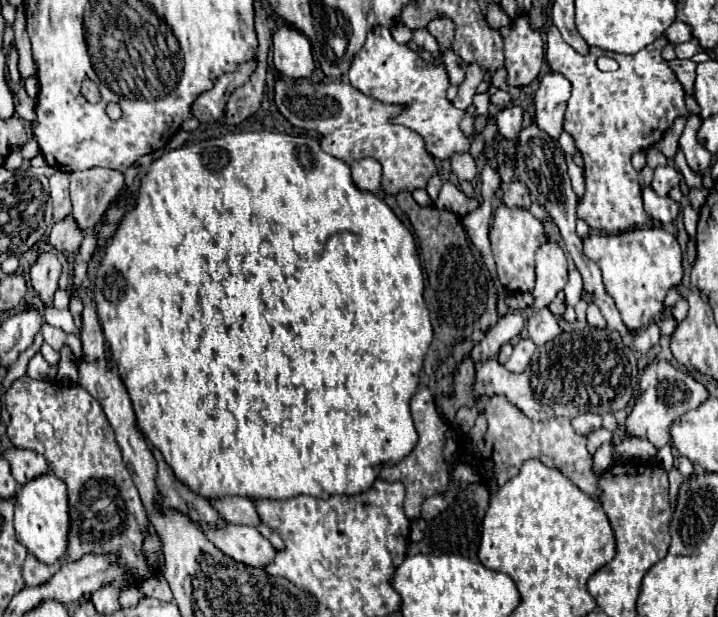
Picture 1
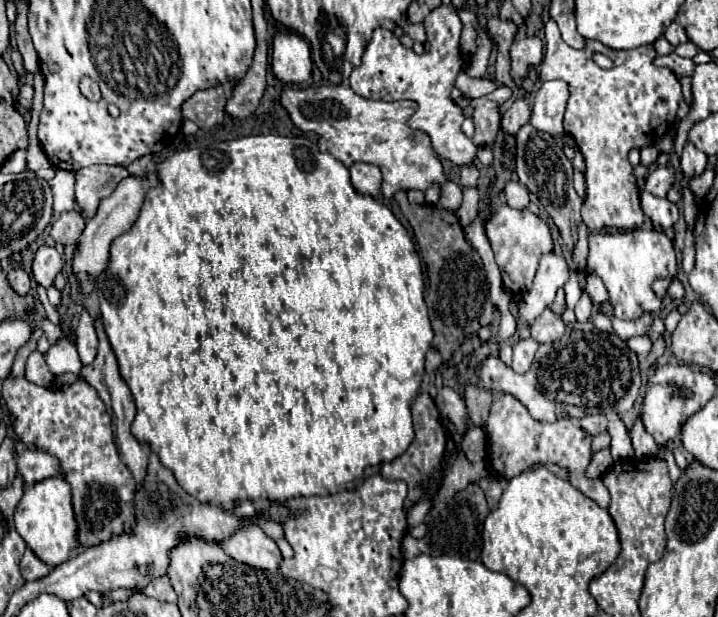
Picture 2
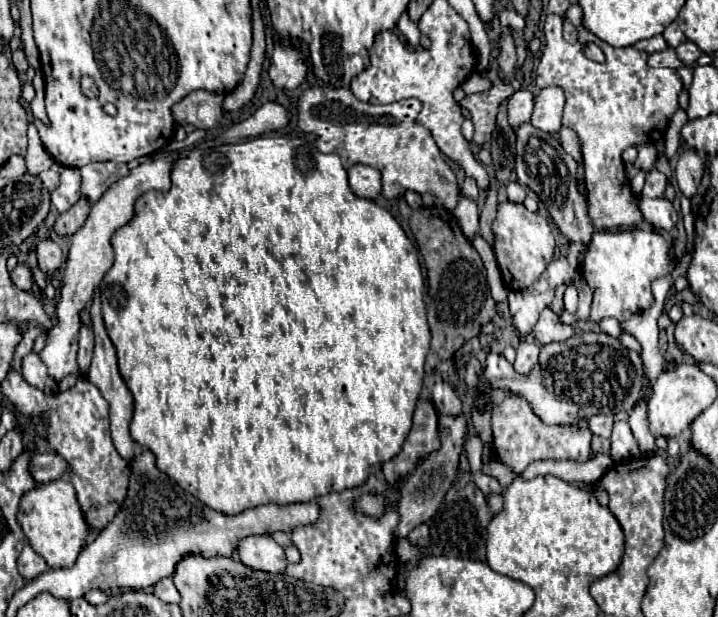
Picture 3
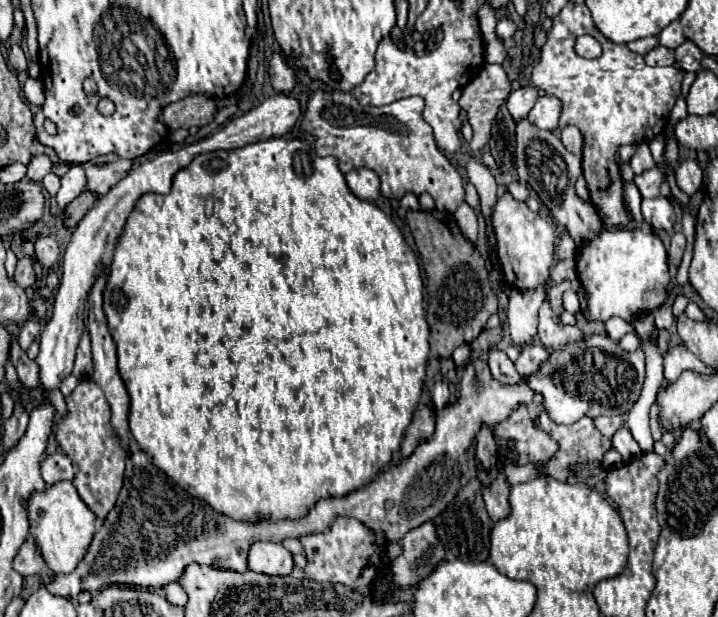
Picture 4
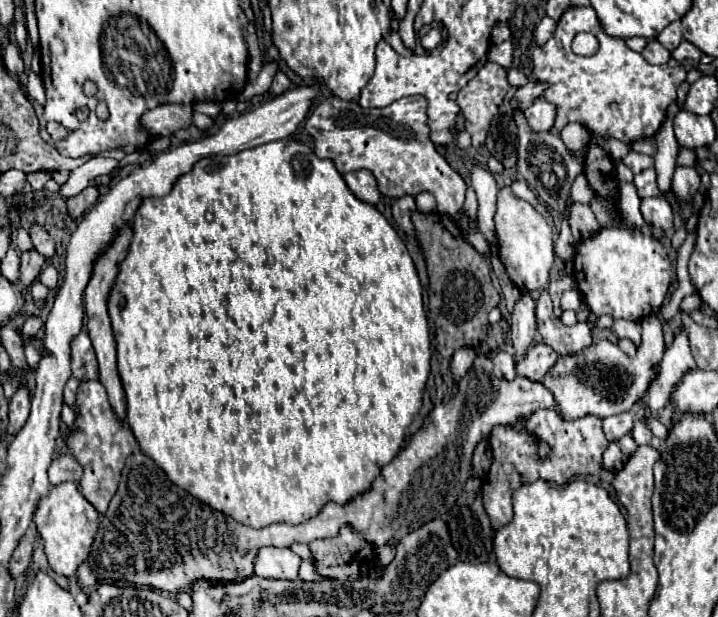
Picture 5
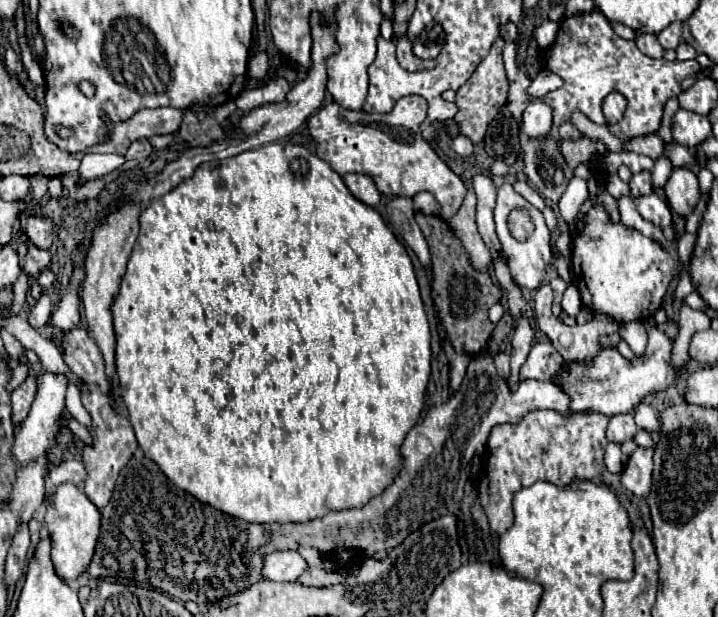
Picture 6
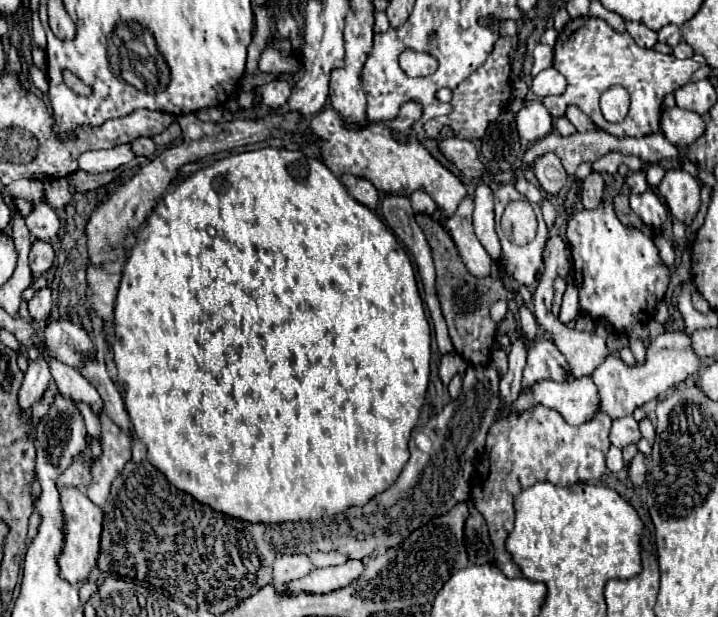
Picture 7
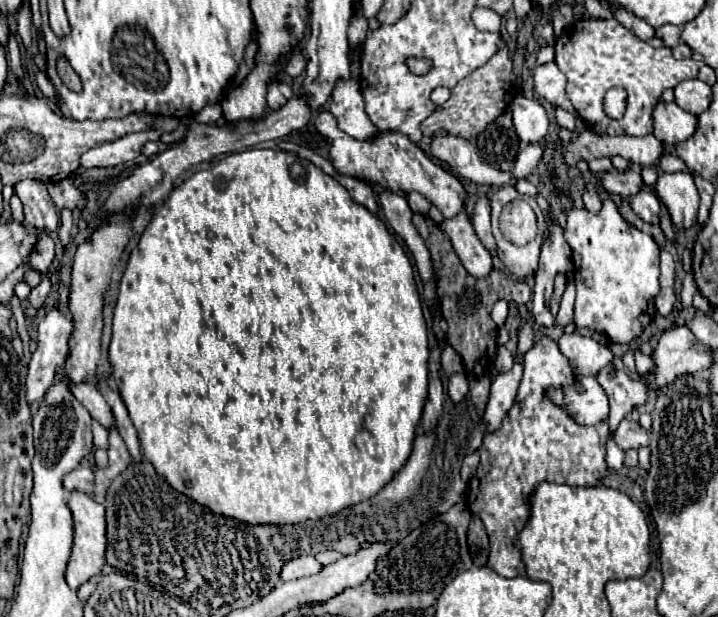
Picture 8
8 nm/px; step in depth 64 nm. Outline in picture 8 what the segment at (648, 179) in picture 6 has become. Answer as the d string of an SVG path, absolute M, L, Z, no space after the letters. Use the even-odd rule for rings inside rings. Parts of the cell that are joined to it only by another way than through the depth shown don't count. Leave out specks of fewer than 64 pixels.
M628 168L626 172L618 172L618 170L606 172L602 178L602 184L610 194L620 194L620 196L636 194L644 186L640 172L632 170L632 168Z

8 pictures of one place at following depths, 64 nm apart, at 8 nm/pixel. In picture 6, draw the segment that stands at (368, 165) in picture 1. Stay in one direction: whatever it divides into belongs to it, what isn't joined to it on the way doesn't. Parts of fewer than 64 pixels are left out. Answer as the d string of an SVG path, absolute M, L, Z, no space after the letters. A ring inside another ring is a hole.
M346 174L344 182L348 186L348 190L364 204L368 206L378 206L380 202L380 192L374 184L374 180L366 174Z

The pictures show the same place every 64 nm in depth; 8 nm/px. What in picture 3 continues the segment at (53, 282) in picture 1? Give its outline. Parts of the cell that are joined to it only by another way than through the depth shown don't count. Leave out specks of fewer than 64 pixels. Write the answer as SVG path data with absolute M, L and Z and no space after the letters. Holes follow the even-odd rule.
M42 240L36 248L38 256L38 268L44 272L44 276L52 276L64 262L62 250L52 240Z

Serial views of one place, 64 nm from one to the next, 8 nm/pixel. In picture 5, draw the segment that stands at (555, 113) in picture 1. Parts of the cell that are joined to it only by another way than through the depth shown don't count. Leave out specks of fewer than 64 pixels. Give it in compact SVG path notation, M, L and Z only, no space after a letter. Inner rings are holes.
M538 98L526 112L524 112L528 124L532 130L540 132L540 130L550 130L554 126L554 118L556 118L556 106L552 102L548 102L546 98Z

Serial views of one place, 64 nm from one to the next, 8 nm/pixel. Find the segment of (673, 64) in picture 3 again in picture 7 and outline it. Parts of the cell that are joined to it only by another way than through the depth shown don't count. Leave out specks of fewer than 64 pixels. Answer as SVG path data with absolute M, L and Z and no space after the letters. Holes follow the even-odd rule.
M628 22L626 24L626 30L628 30L628 34L634 38L634 42L640 48L652 50L656 46L656 42L658 42L656 40L656 32L650 30L650 28L644 28L644 24L632 24L632 22Z

